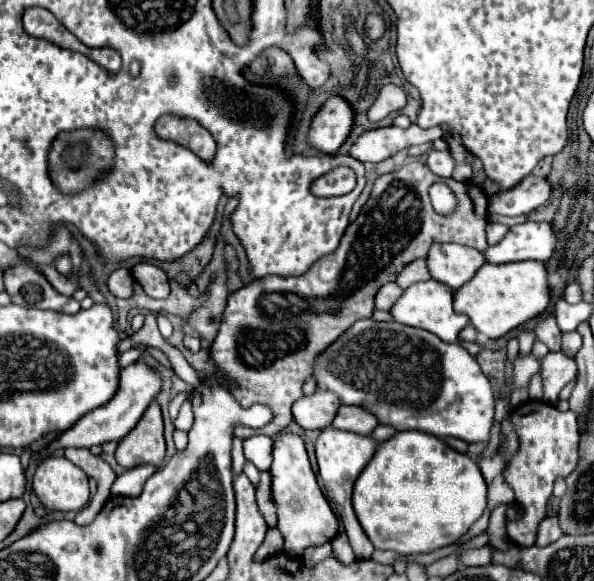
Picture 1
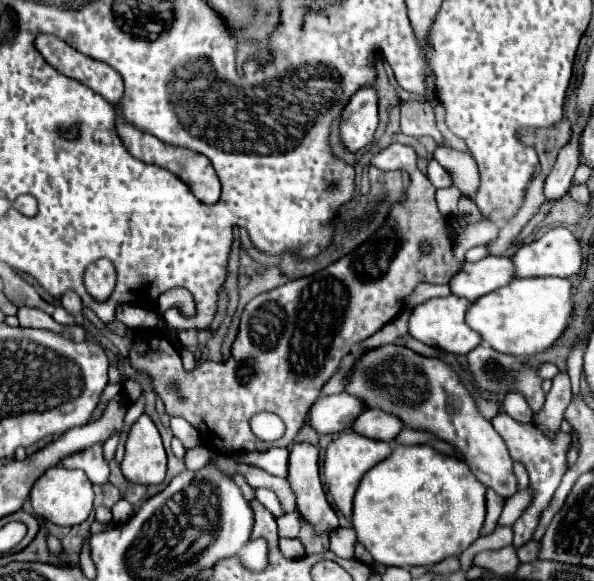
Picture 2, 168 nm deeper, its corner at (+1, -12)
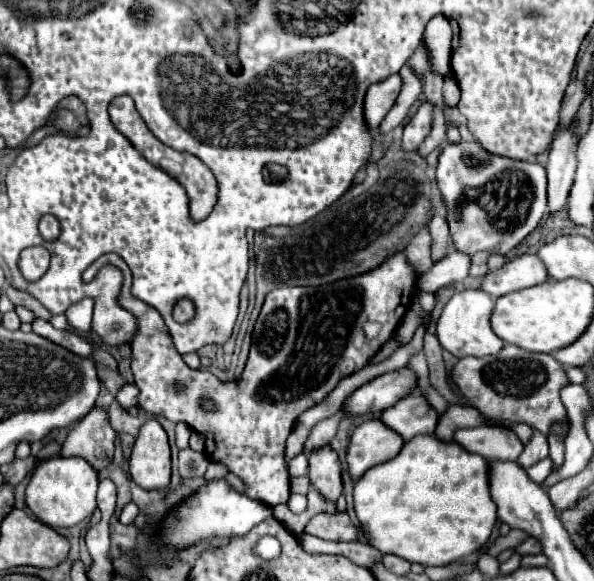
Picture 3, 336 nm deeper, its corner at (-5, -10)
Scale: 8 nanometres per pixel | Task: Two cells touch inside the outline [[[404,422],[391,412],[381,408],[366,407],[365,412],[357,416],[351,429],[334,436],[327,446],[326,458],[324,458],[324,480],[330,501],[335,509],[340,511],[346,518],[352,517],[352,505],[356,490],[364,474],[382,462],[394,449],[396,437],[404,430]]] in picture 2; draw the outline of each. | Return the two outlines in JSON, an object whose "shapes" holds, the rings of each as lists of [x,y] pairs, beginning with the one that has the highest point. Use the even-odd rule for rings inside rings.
{"shapes":[[[[366,407],[366,411],[357,416],[351,429],[362,436],[394,444],[404,427],[403,420],[400,420],[398,416],[393,416],[391,412],[386,412],[381,408]]],[[[352,429],[334,436],[327,446],[323,473],[328,496],[330,496],[330,501],[337,511],[339,510],[346,518],[351,519],[353,499],[360,485],[360,480],[363,479],[368,470],[376,467],[376,464],[387,458],[393,452],[393,449],[394,444],[362,436]]]]}

